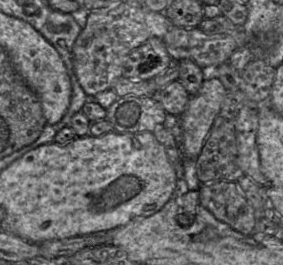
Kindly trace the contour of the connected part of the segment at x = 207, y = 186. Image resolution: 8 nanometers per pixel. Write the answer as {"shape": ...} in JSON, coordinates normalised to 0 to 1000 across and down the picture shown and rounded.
{"shape":[[[721,687],[707,694],[703,751],[703,770],[820,864],[859,883],[905,879],[905,789],[880,770],[834,687]]]}

